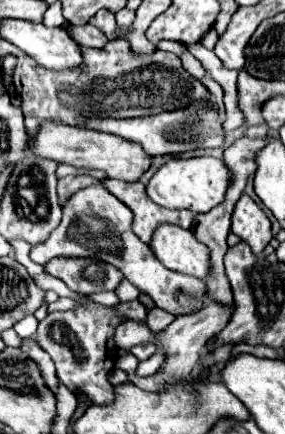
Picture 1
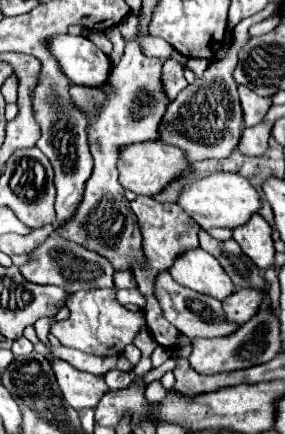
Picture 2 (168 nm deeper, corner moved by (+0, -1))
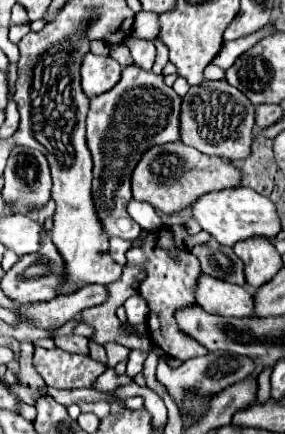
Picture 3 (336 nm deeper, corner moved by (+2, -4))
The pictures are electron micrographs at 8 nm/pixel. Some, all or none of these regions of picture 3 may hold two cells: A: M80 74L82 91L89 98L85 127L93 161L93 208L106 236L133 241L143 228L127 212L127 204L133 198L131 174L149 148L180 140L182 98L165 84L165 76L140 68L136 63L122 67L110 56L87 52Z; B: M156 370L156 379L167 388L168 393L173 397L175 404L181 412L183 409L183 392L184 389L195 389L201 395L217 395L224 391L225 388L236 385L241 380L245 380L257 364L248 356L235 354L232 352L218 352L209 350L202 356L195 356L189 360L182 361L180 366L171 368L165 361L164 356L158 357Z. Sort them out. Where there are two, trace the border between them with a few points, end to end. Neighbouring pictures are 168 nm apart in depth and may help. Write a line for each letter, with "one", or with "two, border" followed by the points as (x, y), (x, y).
A: two, border (123, 67), (119, 79), (108, 91), (89, 98)
B: one

